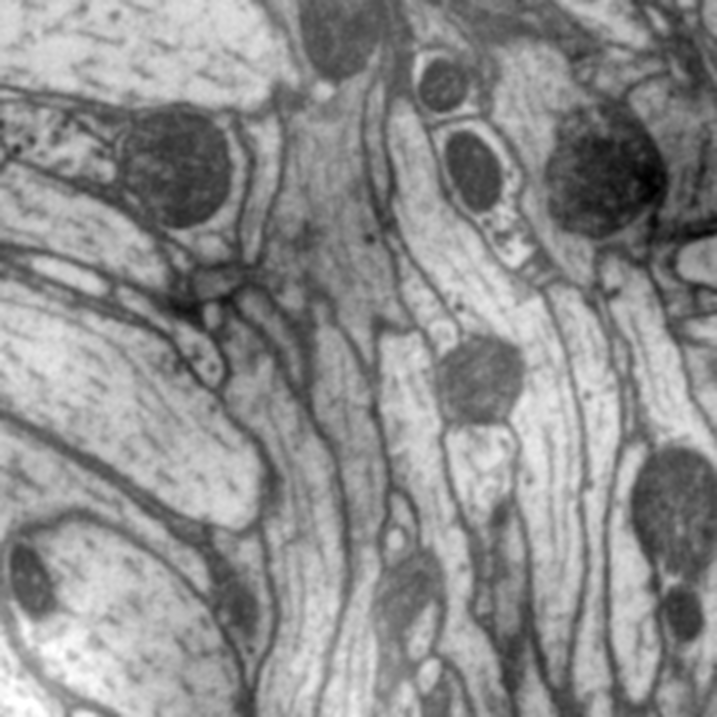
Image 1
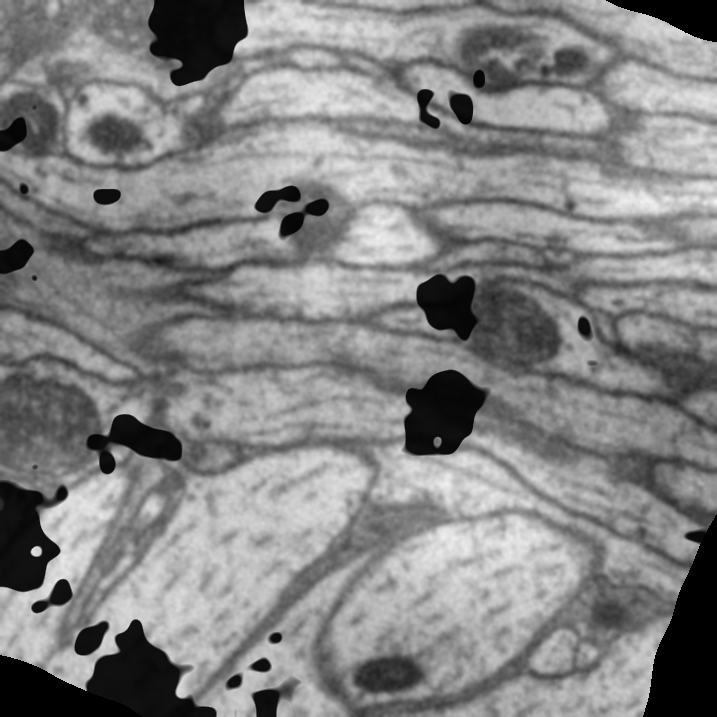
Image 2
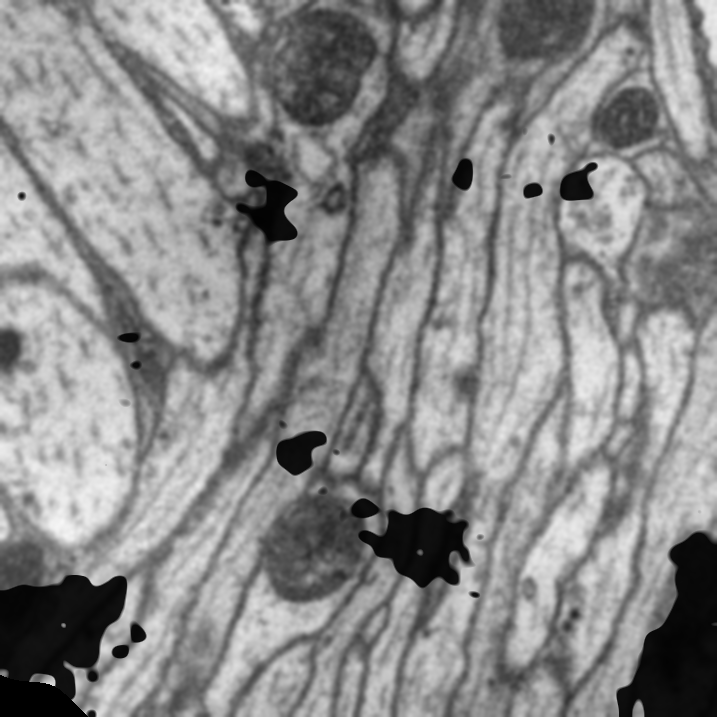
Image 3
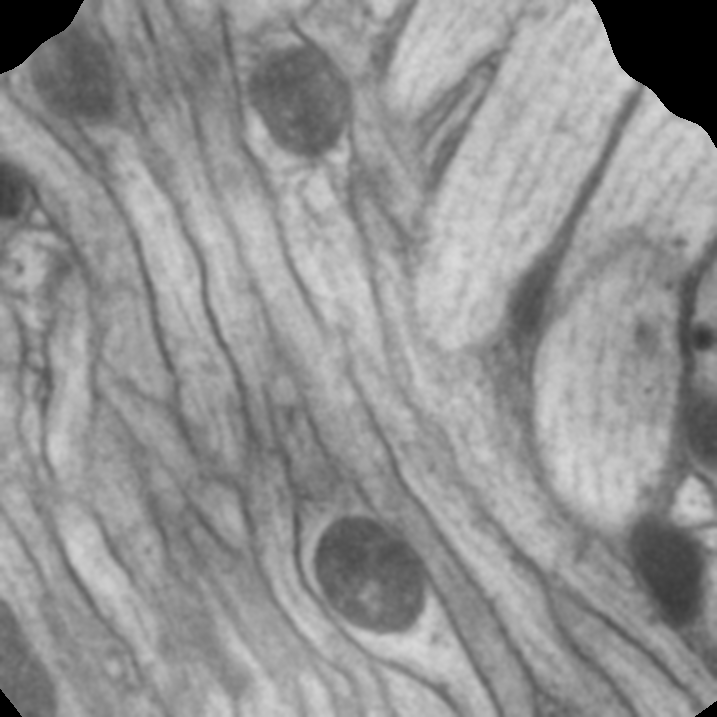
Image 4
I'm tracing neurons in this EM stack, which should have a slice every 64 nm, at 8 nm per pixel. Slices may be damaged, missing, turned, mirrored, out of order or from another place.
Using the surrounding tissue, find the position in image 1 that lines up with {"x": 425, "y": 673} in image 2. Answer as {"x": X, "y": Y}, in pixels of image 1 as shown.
{"x": 38, "y": 610}

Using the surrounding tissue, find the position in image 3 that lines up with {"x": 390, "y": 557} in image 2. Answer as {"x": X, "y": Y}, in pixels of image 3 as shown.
{"x": 119, "y": 381}

